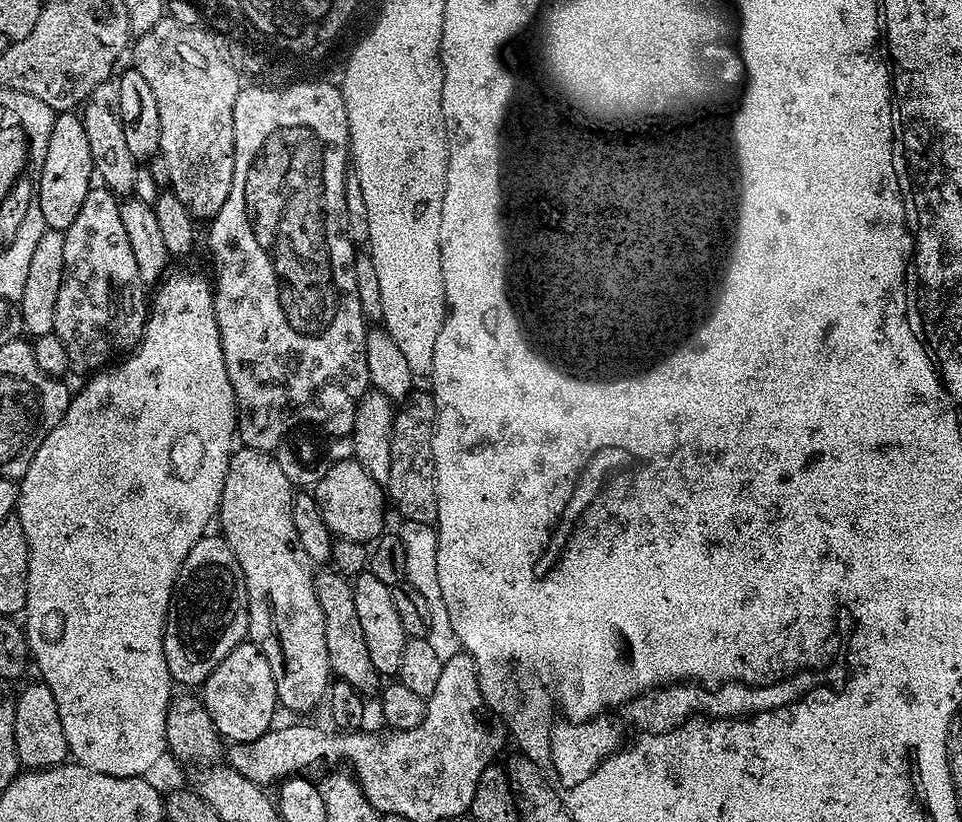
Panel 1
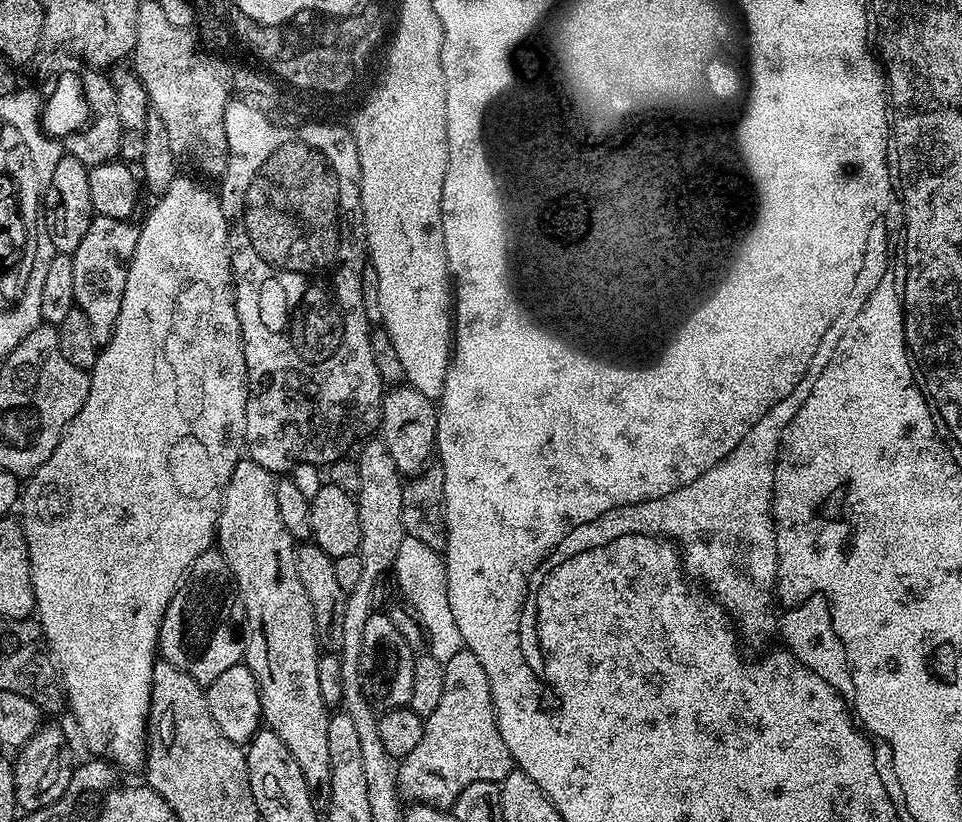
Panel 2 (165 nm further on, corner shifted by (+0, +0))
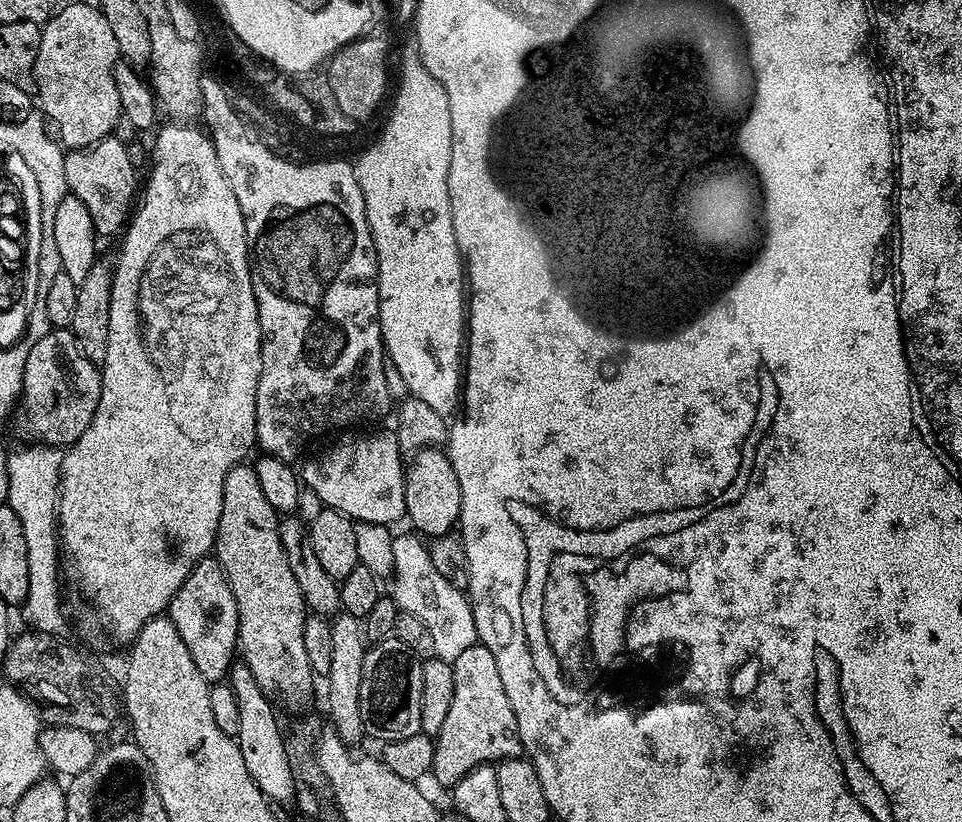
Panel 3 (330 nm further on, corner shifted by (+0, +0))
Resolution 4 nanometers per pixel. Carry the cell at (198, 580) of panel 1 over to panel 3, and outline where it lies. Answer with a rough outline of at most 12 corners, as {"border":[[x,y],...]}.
{"border":[[219,560],[196,563],[166,614],[198,674],[223,681],[240,623]]}

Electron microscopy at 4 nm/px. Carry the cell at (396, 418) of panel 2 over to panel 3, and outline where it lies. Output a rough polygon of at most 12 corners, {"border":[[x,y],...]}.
{"border":[[447,451],[404,469],[404,511],[421,537],[459,525],[462,490]]}

